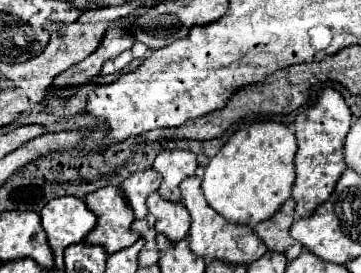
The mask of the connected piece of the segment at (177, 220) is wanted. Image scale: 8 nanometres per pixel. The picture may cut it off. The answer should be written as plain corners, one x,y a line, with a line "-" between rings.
152,192
148,196
148,210
156,216
158,234
166,234
172,242
178,242
188,236
190,212
182,202
164,200
158,192

